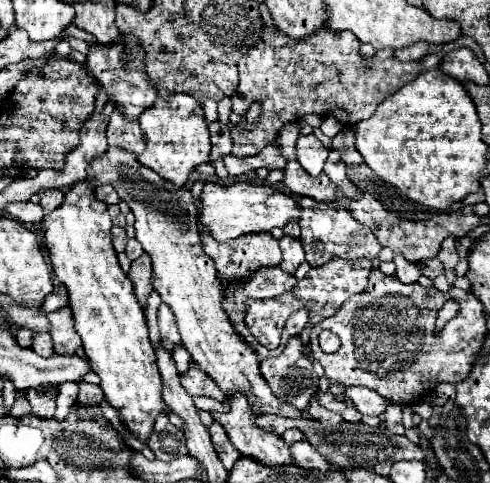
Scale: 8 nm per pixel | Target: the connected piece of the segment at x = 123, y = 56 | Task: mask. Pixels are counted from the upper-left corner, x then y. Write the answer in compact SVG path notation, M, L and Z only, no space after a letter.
M121 35L119 41L113 41L109 45L101 43L89 43L89 53L85 61L85 69L93 79L97 81L97 89L107 93L107 99L113 101L115 109L125 119L139 119L139 115L153 105L153 101L159 97L159 91L145 69L145 49L141 49L137 37L133 35Z

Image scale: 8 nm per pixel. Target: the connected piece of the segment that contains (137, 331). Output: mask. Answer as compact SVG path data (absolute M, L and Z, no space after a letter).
M81 181L65 193L65 201L55 211L43 217L41 227L55 277L69 293L75 331L83 341L91 369L101 379L105 399L119 409L127 429L145 441L153 431L155 417L165 405L161 397L161 377L155 365L155 351L149 341L143 307L133 293L133 283L119 267L117 251L111 243L113 223L107 205L95 199L91 183Z

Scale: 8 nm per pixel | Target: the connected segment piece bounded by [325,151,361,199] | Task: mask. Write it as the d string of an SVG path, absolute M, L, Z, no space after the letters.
M331 151L329 153L329 159L325 163L325 173L329 175L331 183L337 185L349 199L359 199L361 197L361 191L345 175L345 163L341 161L341 157L339 157L337 151Z

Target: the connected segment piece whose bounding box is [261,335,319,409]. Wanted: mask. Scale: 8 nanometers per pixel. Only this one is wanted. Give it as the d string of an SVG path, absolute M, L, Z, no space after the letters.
M299 335L287 341L281 355L261 361L261 375L269 383L273 395L295 409L307 409L311 395L319 389L319 377L311 361L303 355Z

